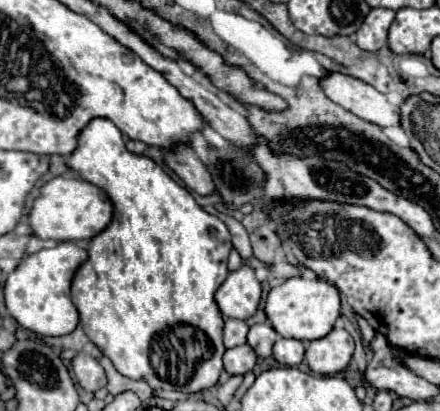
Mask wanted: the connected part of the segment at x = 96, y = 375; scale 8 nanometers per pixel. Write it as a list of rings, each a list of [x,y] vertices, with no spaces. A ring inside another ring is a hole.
[[[78,353],[72,359],[72,371],[80,383],[82,389],[86,391],[96,391],[100,387],[106,387],[106,375],[104,369],[98,365],[98,361],[86,353]]]

